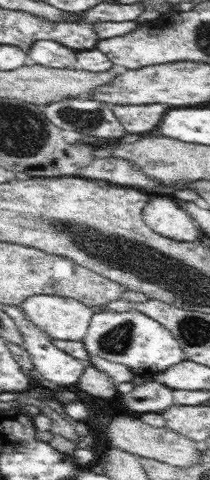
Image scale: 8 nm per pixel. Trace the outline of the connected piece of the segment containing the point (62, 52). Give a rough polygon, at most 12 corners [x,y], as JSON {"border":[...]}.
{"border":[[35,41],[27,52],[39,65],[79,69],[77,51]]}

